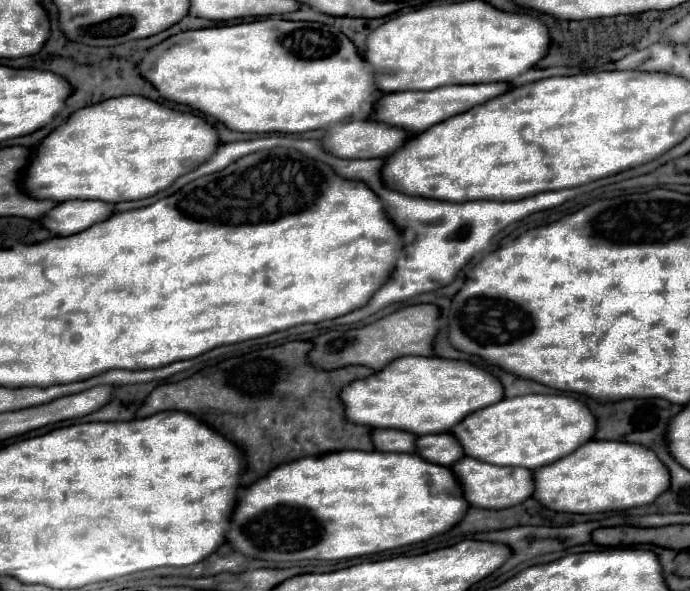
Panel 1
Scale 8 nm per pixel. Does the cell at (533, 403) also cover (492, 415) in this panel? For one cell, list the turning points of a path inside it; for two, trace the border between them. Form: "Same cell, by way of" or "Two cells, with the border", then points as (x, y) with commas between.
Same cell, by way of (532, 402), (497, 410)

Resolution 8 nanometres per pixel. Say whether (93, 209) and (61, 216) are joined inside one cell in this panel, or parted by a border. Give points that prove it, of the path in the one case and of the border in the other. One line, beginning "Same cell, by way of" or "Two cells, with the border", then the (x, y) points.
Same cell, by way of (64, 212)

